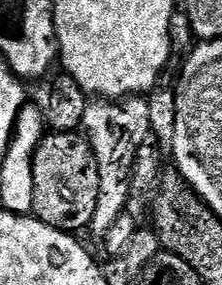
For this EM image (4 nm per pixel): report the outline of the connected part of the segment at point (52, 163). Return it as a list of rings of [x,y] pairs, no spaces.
[[[54,131],[48,132],[40,141],[35,158],[33,159],[33,213],[40,221],[44,221],[49,227],[57,227],[63,233],[72,235],[82,234],[82,229],[86,230],[93,219],[93,211],[97,211],[97,199],[101,191],[101,175],[97,167],[97,159],[93,155],[93,147],[87,142],[86,136],[82,132],[76,131],[74,133],[56,133]]]

